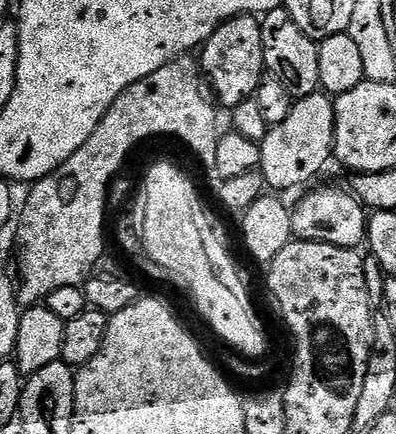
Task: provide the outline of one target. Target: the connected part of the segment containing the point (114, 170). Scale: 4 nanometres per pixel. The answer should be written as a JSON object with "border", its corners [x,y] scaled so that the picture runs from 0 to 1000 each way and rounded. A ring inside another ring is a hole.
{"border":[[[482,129],[444,134],[417,147],[417,157],[396,157],[386,175],[366,175],[366,184],[346,184],[346,194],[311,207],[265,258],[255,286],[245,286],[235,313],[225,313],[154,387],[71,435],[78,440],[68,447],[68,468],[61,475],[56,468],[43,493],[43,694],[51,707],[101,703],[141,664],[210,659],[242,629],[240,611],[260,585],[260,518],[270,512],[270,445],[280,438],[280,417],[298,406],[341,336],[369,318],[391,318],[399,309],[455,318],[503,362],[508,380],[543,385],[558,316],[553,272],[535,228],[518,214],[505,145],[487,136]]]}

